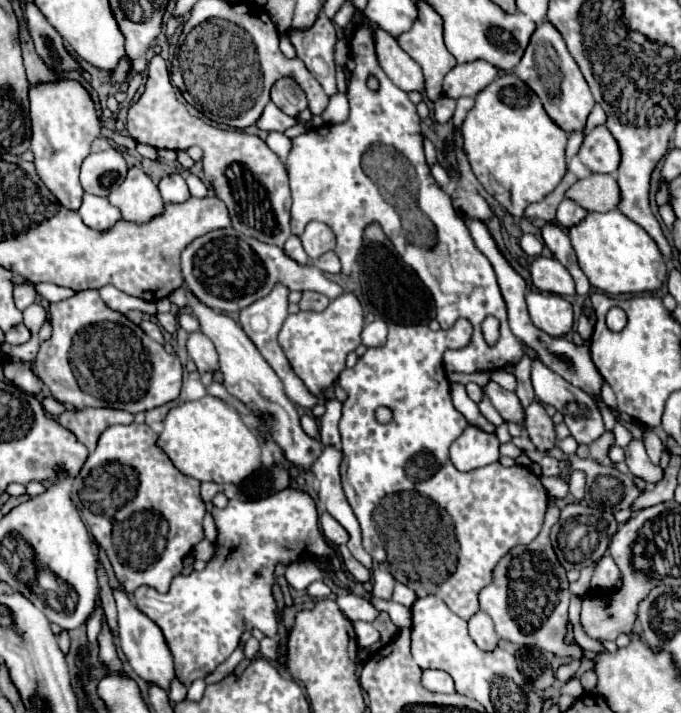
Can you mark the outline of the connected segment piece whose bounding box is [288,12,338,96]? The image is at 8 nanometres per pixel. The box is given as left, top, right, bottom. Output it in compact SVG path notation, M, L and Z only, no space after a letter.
M320 12L310 28L306 30L290 28L288 40L296 48L296 56L322 84L324 92L332 96L336 92L336 70L332 54L334 54L334 44L338 40L332 20Z

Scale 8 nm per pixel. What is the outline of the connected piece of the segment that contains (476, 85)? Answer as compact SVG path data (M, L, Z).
M476 60L468 64L460 64L452 68L442 84L442 92L448 98L462 98L462 96L476 96L484 86L488 86L498 76L498 70L488 62Z

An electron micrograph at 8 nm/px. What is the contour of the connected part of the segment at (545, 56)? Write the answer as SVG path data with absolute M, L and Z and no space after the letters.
M542 22L536 32L532 34L530 46L526 48L526 54L522 56L520 64L516 66L518 78L528 84L534 94L542 100L542 106L546 114L564 130L564 132L584 132L586 120L594 108L594 98L590 94L590 88L586 86L586 80L582 78L582 72L578 70L574 58L566 50L564 38L550 26L550 22Z

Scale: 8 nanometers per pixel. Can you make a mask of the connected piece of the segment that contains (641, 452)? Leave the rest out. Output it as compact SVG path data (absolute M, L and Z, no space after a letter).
M634 438L628 446L626 446L626 464L630 468L630 472L634 476L644 478L646 482L660 482L662 480L662 468L654 466L646 454L644 442Z

